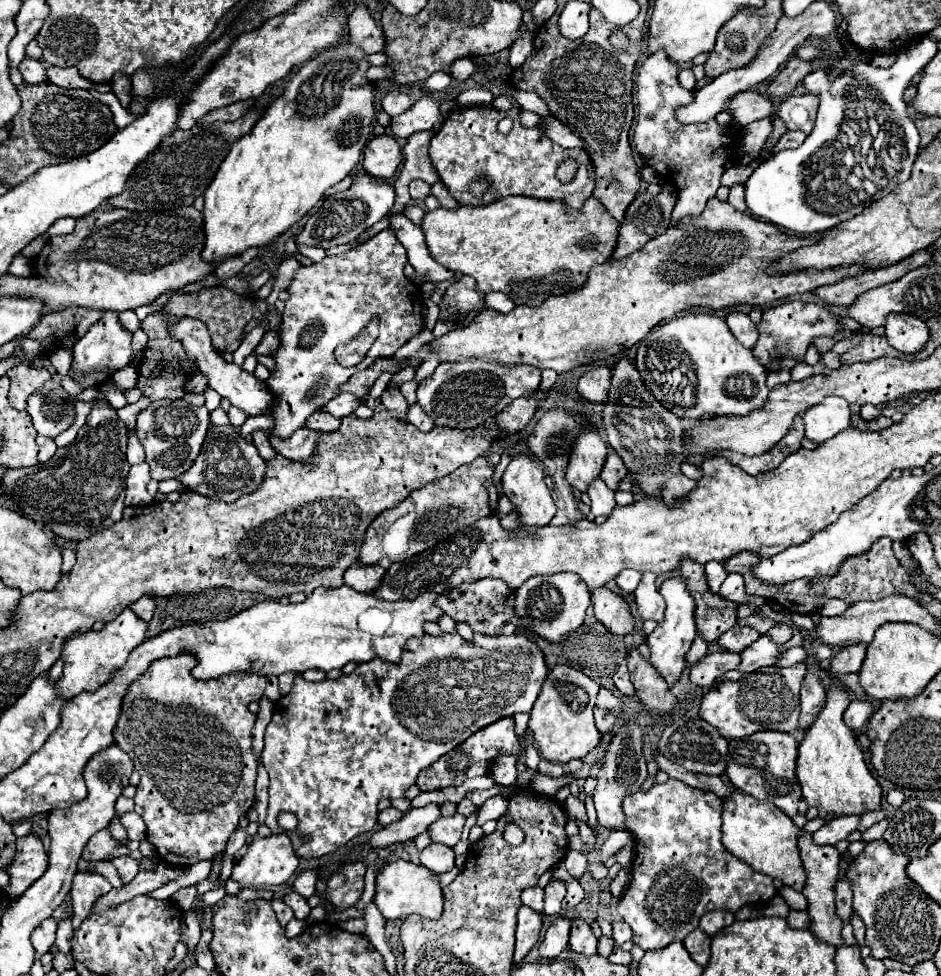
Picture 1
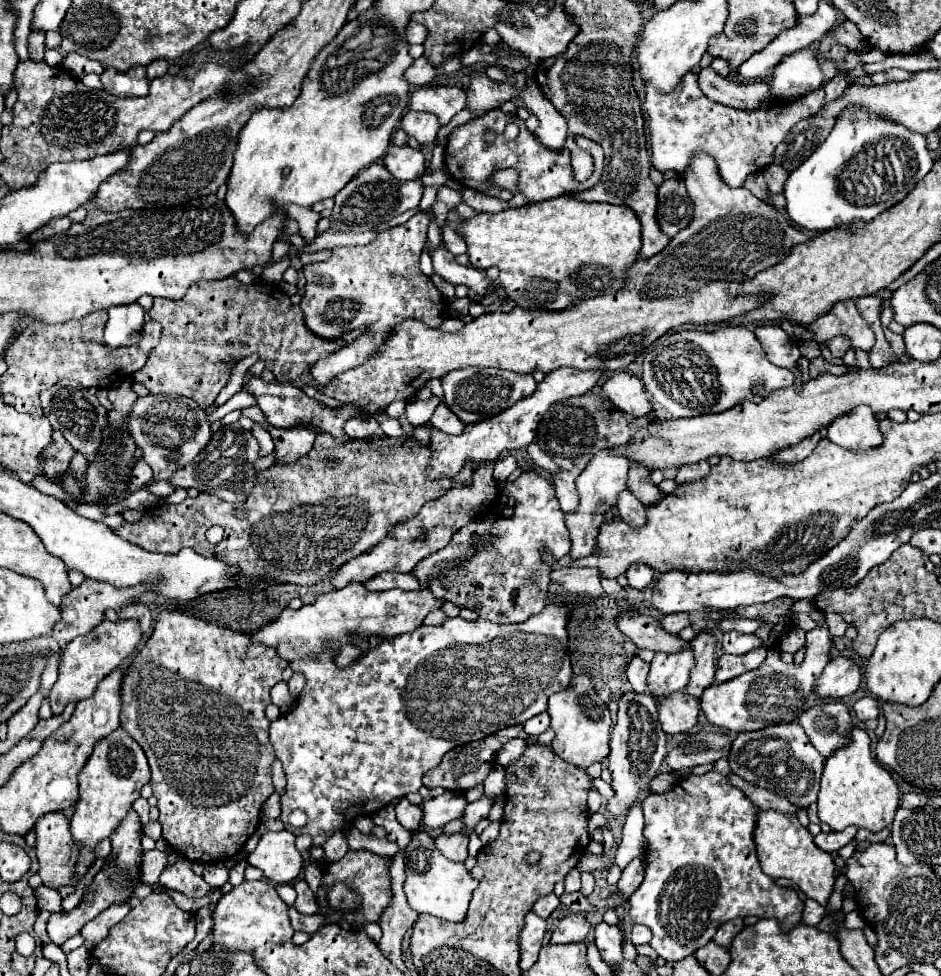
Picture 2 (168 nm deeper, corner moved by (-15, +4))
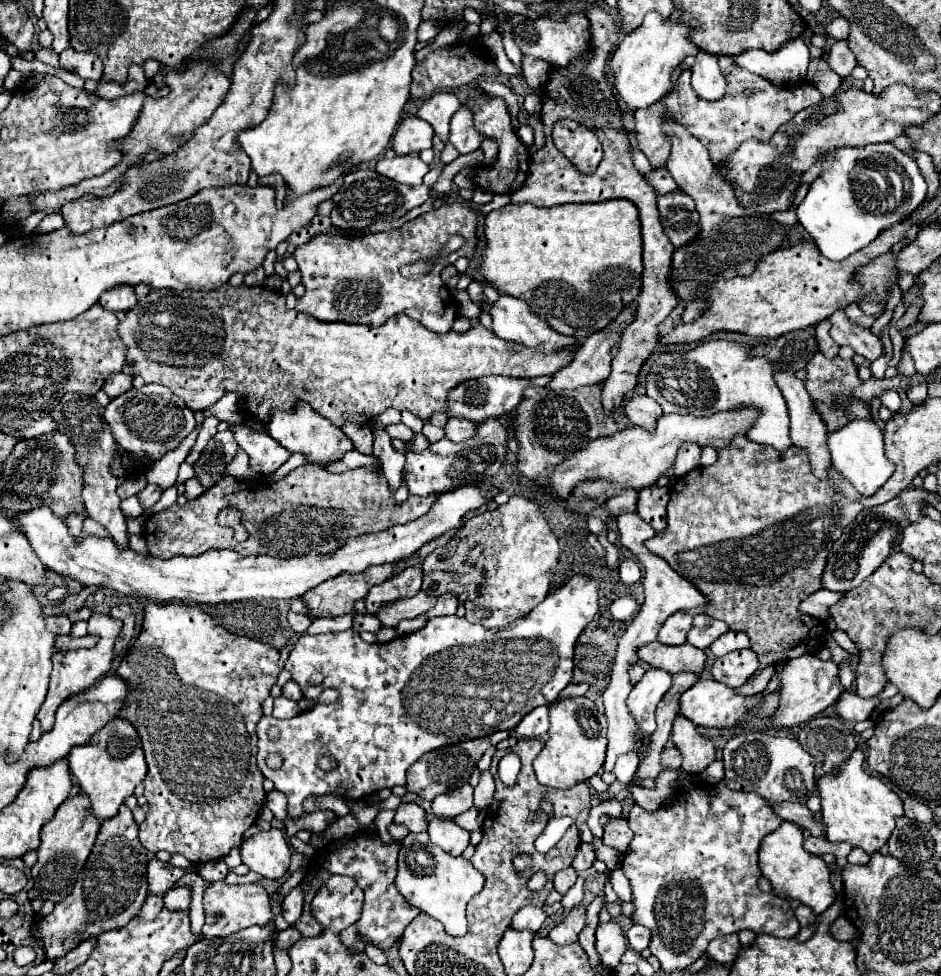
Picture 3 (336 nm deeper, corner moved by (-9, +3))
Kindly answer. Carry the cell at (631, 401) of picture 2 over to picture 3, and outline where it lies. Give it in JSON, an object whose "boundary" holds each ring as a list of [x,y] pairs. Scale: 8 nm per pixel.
{"boundary":[[[635,396],[625,404],[625,416],[641,428],[649,428],[649,432],[653,432],[653,424],[657,424],[657,420],[663,416],[661,406],[651,400],[649,396]]]}

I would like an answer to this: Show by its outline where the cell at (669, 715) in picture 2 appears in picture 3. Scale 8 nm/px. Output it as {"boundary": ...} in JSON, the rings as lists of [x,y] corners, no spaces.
{"boundary":[[[683,716],[673,722],[673,744],[683,756],[681,768],[687,774],[701,774],[711,762],[715,762],[715,746],[709,738],[697,732],[697,726]]]}

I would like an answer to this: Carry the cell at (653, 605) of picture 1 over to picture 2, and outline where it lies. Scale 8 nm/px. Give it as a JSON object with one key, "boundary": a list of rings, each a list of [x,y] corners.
{"boundary":[[[675,613],[675,615],[665,615],[661,621],[663,629],[669,631],[671,635],[677,635],[683,627],[689,625],[689,615],[687,613]]]}

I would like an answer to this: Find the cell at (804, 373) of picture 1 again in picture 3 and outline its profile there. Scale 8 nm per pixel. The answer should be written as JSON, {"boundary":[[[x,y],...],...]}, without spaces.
{"boundary":[[[817,352],[809,364],[807,364],[807,392],[811,394],[811,398],[815,400],[815,406],[819,410],[821,420],[825,422],[829,432],[835,432],[837,428],[843,428],[843,424],[849,424],[849,420],[869,420],[871,418],[871,410],[869,404],[865,404],[863,400],[857,398],[835,398],[839,392],[849,392],[855,388],[855,384],[861,384],[859,376],[857,376],[857,366],[853,364],[853,360],[841,360],[839,356],[835,358],[825,358],[821,352]]]}

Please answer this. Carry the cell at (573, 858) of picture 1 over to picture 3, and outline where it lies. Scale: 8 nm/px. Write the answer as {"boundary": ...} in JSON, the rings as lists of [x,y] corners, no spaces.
{"boundary":[[[577,878],[575,886],[563,896],[563,900],[561,900],[563,908],[575,908],[581,902],[581,898],[583,898],[583,882],[585,882],[583,878]]]}

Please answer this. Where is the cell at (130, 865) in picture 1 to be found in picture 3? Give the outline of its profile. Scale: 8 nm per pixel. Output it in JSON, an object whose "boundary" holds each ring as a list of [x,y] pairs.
{"boundary":[[[157,858],[155,860],[149,860],[149,866],[147,866],[147,882],[149,882],[149,890],[153,894],[163,896],[183,876],[185,876],[185,870],[183,868],[175,868],[175,866],[165,864],[165,862],[157,860]]]}

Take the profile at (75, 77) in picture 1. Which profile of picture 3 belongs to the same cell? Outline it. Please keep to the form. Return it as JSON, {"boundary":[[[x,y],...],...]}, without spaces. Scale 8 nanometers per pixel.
{"boundary":[[[67,48],[59,54],[59,66],[85,80],[99,80],[103,74],[103,62],[95,52],[77,52]]]}

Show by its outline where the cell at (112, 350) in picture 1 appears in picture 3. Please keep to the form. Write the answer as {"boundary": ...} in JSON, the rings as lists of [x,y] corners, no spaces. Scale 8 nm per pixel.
{"boundary":[[[113,288],[113,292],[105,292],[105,296],[101,296],[99,304],[111,312],[127,312],[135,306],[137,298],[135,298],[135,290],[133,288]]]}

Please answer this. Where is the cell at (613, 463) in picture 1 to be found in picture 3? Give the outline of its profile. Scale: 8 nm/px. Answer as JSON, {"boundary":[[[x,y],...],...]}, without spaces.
{"boundary":[[[649,486],[639,490],[637,514],[655,528],[655,532],[665,530],[665,516],[667,516],[667,502],[669,502],[669,488]]]}

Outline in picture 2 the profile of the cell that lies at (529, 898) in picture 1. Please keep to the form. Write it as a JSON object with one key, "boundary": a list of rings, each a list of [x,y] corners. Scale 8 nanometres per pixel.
{"boundary":[[[549,893],[547,897],[541,897],[541,899],[533,905],[533,911],[535,911],[539,917],[547,919],[547,917],[557,909],[557,905],[559,905],[559,897],[557,897],[555,893]]]}

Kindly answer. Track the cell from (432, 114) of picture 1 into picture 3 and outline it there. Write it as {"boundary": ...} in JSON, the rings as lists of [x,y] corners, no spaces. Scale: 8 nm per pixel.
{"boundary":[[[407,118],[399,124],[391,150],[397,156],[405,156],[411,152],[421,152],[425,148],[431,148],[431,138],[433,138],[433,128],[421,120],[421,118]]]}

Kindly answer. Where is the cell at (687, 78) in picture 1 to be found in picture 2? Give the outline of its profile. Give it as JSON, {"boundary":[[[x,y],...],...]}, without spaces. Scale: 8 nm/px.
{"boundary":[[[711,67],[699,71],[699,87],[701,91],[713,99],[715,103],[729,105],[735,109],[755,109],[771,99],[771,89],[765,81],[749,81],[749,83],[733,83],[725,77],[719,77]]]}

